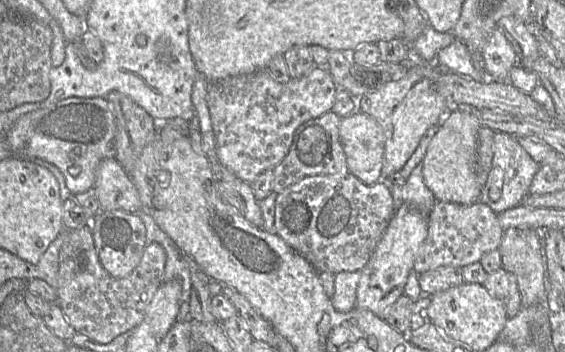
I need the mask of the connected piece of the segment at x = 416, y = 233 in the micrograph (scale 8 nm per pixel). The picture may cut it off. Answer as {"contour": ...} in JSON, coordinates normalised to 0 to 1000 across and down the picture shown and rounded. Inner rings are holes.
{"contour":[[[715,580],[699,594],[665,707],[639,767],[630,835],[632,875],[653,881],[678,903],[685,878],[713,835],[722,784],[733,764],[735,727],[756,656],[756,608]]]}

